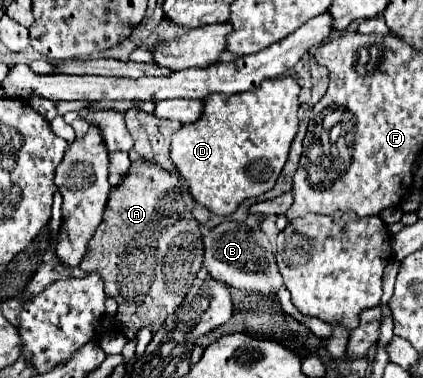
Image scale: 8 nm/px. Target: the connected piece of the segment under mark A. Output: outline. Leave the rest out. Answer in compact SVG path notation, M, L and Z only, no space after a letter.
M132 163L130 173L122 179L122 183L120 183L120 185L110 193L110 197L108 197L108 203L106 203L106 209L104 209L104 219L102 219L102 223L98 225L98 229L96 229L94 237L90 239L90 245L88 245L88 249L86 249L84 257L82 257L82 271L90 273L90 271L98 269L98 271L102 273L102 279L106 281L106 295L108 295L108 297L114 297L114 299L118 301L118 313L116 313L116 315L118 315L118 319L120 319L120 323L122 323L122 327L118 327L118 329L120 329L128 339L132 339L132 337L136 335L136 331L138 331L140 327L144 327L144 325L152 325L152 331L158 331L160 325L162 325L162 321L166 319L166 315L168 315L168 313L174 313L174 309L178 309L178 305L182 303L182 299L184 299L188 287L192 285L192 281L194 281L194 277L196 277L196 271L200 269L200 263L202 263L202 233L200 233L198 221L196 221L194 215L192 215L192 207L194 207L194 199L192 199L188 187L182 185L180 177L174 175L174 173L162 171L156 163Z

